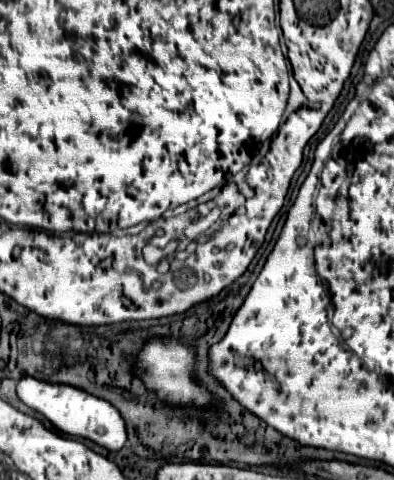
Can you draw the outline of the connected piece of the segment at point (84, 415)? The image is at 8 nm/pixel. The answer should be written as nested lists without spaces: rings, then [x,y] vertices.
[[[25,376],[17,384],[17,396],[31,410],[43,414],[49,422],[53,422],[53,426],[59,428],[63,434],[89,438],[107,450],[121,450],[123,444],[127,442],[127,426],[125,426],[121,412],[111,402],[107,402],[87,390],[81,390],[71,384],[45,382],[45,380]]]

